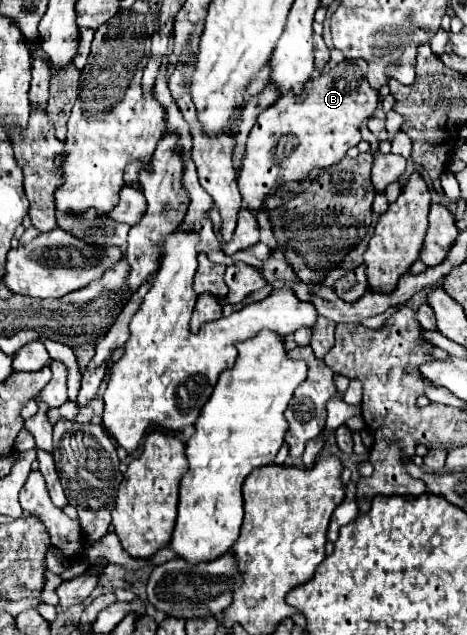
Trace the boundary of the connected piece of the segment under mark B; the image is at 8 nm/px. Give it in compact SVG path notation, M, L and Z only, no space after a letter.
M343 59L339 65L329 69L315 79L310 79L305 84L305 91L301 97L296 97L291 91L279 99L267 111L263 111L253 125L249 139L245 161L241 167L241 175L237 179L239 191L243 197L245 207L253 211L261 211L265 207L265 195L273 185L283 185L287 181L303 181L309 177L309 171L315 167L331 167L341 161L349 147L361 141L359 125L369 121L379 107L379 91L371 89L367 83L367 61L365 59Z

